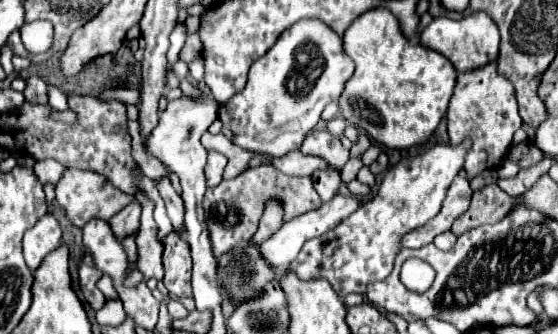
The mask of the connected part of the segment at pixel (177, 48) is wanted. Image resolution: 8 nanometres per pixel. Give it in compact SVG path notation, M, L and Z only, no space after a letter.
M178 23L178 25L174 27L174 31L172 31L172 35L170 35L168 65L172 65L172 63L178 59L182 47L184 47L184 43L186 43L186 37L188 37L188 35L186 35L186 25L184 25L184 23Z

